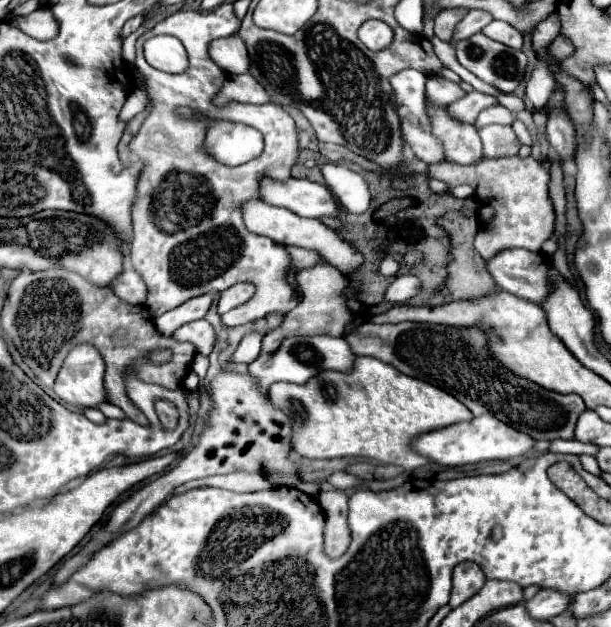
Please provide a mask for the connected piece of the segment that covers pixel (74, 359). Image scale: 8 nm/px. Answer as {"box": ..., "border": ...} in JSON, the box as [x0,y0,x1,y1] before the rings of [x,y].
{"box":[54,343,104,407],"border":[[[80,343],[66,357],[56,383],[54,393],[78,407],[96,407],[104,395],[104,359],[94,345]]]}

